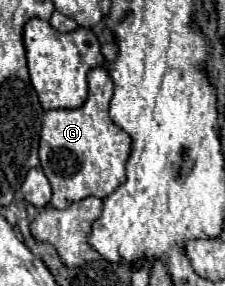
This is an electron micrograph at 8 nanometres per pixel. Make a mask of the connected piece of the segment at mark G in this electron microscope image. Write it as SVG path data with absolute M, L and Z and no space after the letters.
M99 66L87 74L89 98L75 110L49 110L43 116L39 158L47 174L55 208L67 208L71 202L87 196L107 198L125 182L125 162L131 152L131 136L115 126L109 116L109 102L113 98L113 82L109 70Z

